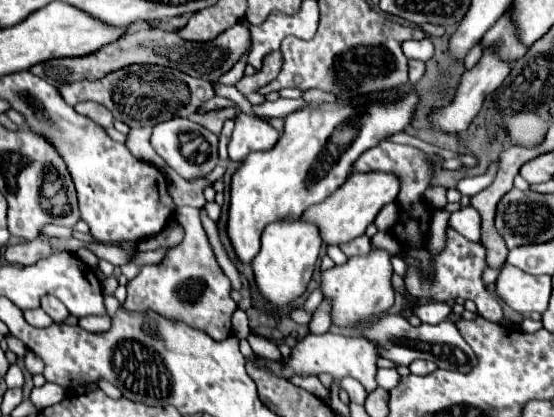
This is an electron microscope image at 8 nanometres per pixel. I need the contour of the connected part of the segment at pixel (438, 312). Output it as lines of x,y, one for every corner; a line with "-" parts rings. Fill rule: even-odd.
436,301
418,304
413,310
413,314
422,323
427,324
438,324
445,320
450,313
452,313
452,308
448,304

